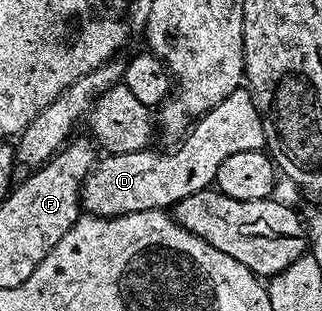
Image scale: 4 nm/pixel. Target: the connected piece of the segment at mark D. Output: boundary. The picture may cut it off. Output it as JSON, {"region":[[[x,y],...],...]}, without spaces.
{"region":[[[245,87],[231,91],[231,95],[223,99],[223,103],[211,107],[211,111],[207,111],[197,122],[194,122],[193,128],[186,133],[184,141],[174,149],[177,149],[174,153],[152,153],[152,148],[146,147],[134,153],[102,156],[81,185],[81,203],[84,212],[95,217],[118,217],[152,209],[169,211],[174,205],[187,199],[187,195],[195,195],[199,191],[210,188],[217,180],[217,172],[223,159],[228,159],[230,155],[235,155],[239,151],[265,149],[263,123],[253,102],[253,94]]]}

